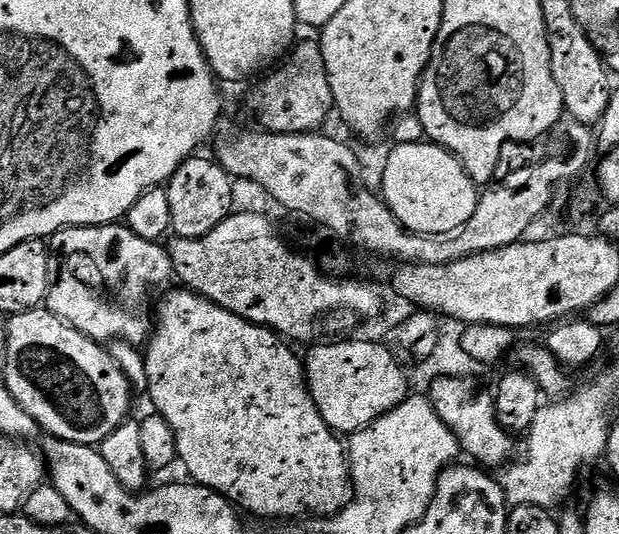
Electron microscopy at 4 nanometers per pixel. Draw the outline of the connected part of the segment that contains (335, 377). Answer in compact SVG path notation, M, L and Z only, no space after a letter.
M335 341L332 345L319 345L315 343L305 356L305 372L307 374L307 387L311 391L311 398L321 411L321 419L327 421L328 427L340 435L350 435L359 429L367 429L381 415L390 409L396 409L407 396L407 373L400 358L386 344L378 345L375 341Z

